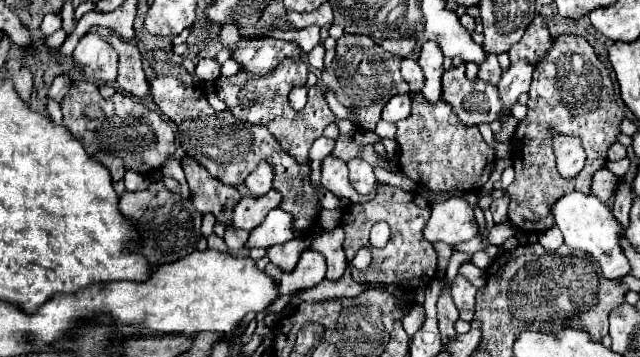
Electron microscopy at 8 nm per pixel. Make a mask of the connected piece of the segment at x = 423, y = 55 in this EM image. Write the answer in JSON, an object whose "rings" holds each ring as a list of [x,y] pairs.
{"rings":[[[426,41],[420,49],[420,57],[418,57],[418,65],[424,71],[426,77],[426,87],[422,89],[422,95],[434,103],[440,99],[440,77],[442,77],[444,56],[441,49],[433,41]]]}

